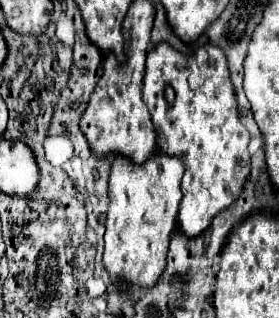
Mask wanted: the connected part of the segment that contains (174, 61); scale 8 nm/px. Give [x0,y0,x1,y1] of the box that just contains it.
[144,43,250,239]

